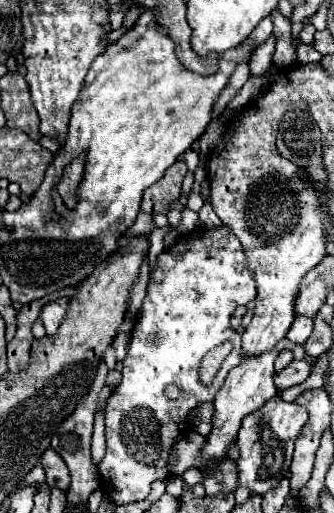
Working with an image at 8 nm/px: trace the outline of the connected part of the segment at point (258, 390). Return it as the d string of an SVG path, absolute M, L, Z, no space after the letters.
M282 339L282 341L276 345L274 351L264 353L262 357L242 359L238 367L230 369L230 373L228 373L228 377L226 377L222 389L218 391L218 397L214 399L214 409L216 409L216 411L214 411L214 419L212 419L212 421L214 421L214 423L212 423L214 427L212 427L212 431L210 431L210 437L206 437L206 443L204 443L202 453L200 453L202 465L204 465L202 469L214 467L214 465L218 465L218 461L226 459L230 445L236 443L236 433L238 433L238 429L240 429L242 417L246 417L246 415L258 411L270 397L276 395L276 385L274 385L272 377L274 377L274 359L276 359L276 355L278 355L280 349L292 349L294 359L306 360L311 364L316 362L316 358L306 354L304 347L290 345L290 341Z

